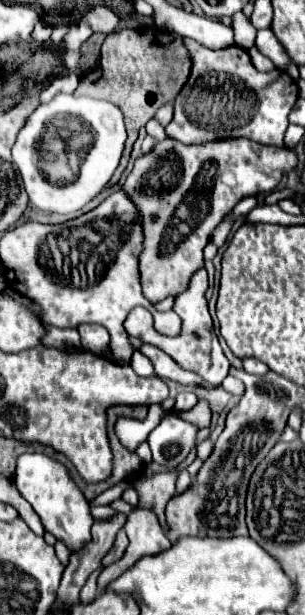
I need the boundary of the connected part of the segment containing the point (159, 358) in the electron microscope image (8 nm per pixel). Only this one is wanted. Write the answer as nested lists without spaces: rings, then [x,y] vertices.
[[[143,344],[141,346],[141,352],[153,362],[155,366],[155,374],[163,380],[175,380],[179,384],[185,384],[185,386],[201,386],[201,388],[207,388],[207,390],[213,390],[211,384],[205,384],[203,378],[197,378],[193,372],[185,372],[169,354],[161,352],[157,346],[151,346],[151,344]]]

